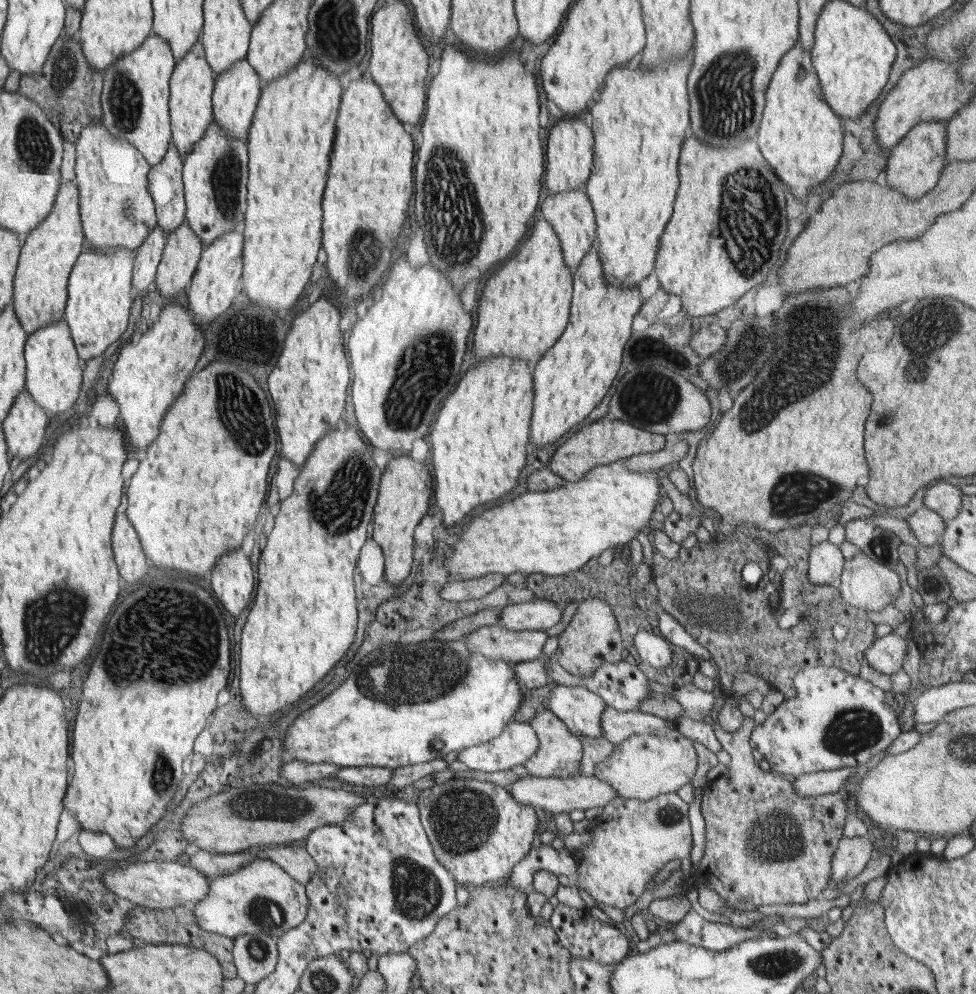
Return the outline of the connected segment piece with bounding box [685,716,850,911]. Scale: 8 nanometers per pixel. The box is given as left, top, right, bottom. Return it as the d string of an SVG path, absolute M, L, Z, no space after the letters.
M708 716L703 721L712 726L722 749L731 756L731 761L724 774L709 781L702 789L700 804L706 822L706 850L699 869L692 866L690 870L686 870L685 877L689 879L688 891L694 896L696 888L709 884L730 907L748 911L768 904L804 904L818 898L831 881L831 862L843 836L850 810L846 807L847 797L838 792L818 797L802 796L795 792L793 782L773 771L763 770L752 756L750 741L755 728L752 719L745 717L743 725L736 733L725 732L720 724L716 724Z

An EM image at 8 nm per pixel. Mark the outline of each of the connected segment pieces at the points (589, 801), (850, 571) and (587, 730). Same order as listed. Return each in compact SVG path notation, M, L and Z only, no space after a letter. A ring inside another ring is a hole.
M580 775L578 778L568 777L522 777L506 786L509 793L523 805L536 805L542 811L558 814L560 812L572 812L572 810L588 810L588 808L596 808L597 806L604 807L615 800L617 792L605 780L600 780L598 777L586 777Z
M860 552L849 561L845 561L841 578L837 584L842 601L850 607L861 608L865 611L881 611L892 605L902 593L900 576L894 568L890 569L880 561L872 560L868 555Z
M557 684L550 693L548 707L567 724L576 738L602 737L603 715L607 702L600 693L590 692L582 686Z

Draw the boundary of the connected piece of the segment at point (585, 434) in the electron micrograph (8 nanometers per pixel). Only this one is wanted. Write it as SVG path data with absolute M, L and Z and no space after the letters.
M602 417L592 424L581 425L570 436L561 440L546 468L558 474L565 483L578 482L596 466L602 467L638 454L658 452L671 442L672 438L665 435L636 428L626 421Z

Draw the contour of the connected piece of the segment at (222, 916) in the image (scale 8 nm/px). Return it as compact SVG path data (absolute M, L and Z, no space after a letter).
M257 858L232 874L211 879L207 898L190 905L204 930L234 938L264 932L278 938L310 914L307 888L272 860Z

